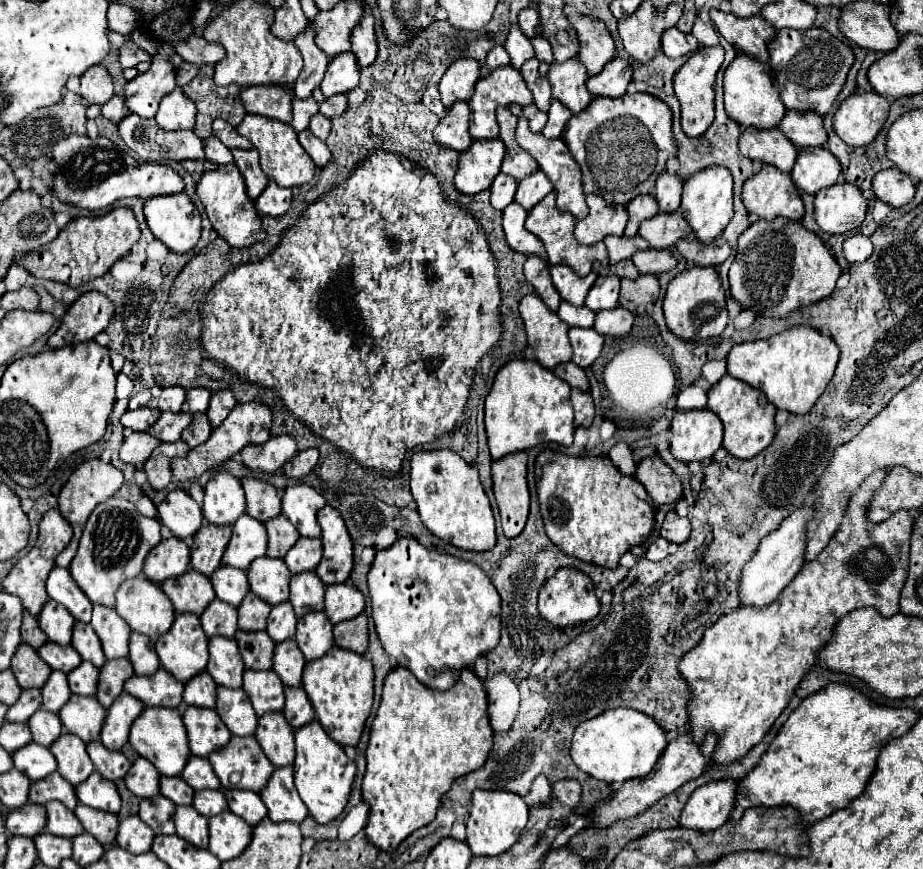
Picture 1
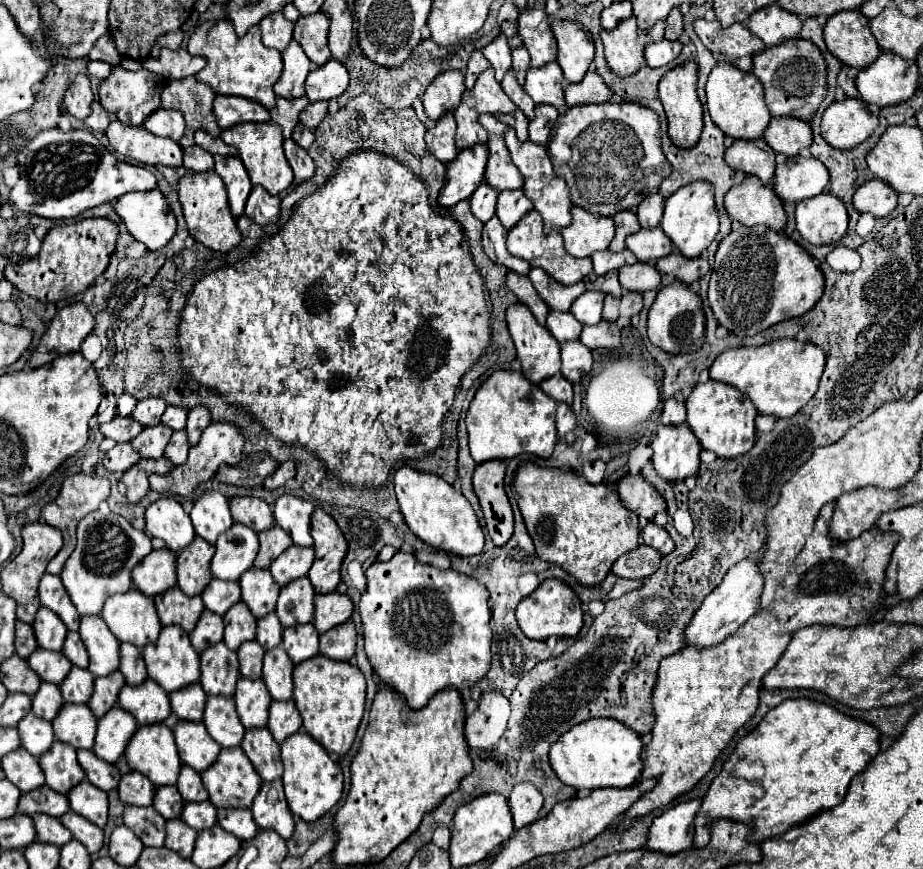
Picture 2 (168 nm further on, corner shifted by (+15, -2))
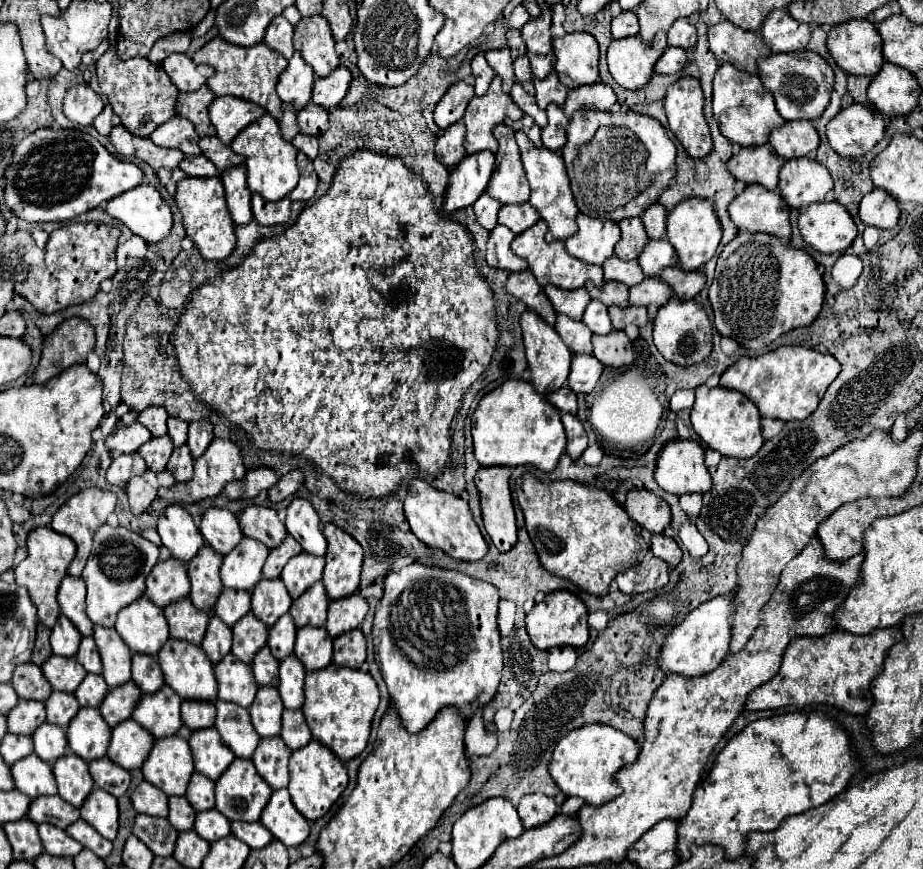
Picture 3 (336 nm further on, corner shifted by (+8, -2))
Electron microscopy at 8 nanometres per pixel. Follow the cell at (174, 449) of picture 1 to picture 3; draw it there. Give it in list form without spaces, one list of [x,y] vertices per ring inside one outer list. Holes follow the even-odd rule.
[[[145,471],[143,475],[139,477],[133,477],[125,491],[127,491],[127,497],[129,497],[129,507],[131,507],[131,513],[133,515],[141,515],[143,511],[147,511],[147,507],[155,501],[157,497],[157,489],[165,485],[165,487],[171,487],[175,485],[175,479],[169,471],[161,471],[161,473],[151,473],[151,471]]]

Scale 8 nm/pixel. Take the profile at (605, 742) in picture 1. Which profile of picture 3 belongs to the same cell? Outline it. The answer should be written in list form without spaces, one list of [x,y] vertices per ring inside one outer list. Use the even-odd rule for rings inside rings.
[[[597,723],[585,725],[561,737],[561,741],[553,751],[549,773],[557,783],[557,787],[567,797],[581,797],[589,805],[603,805],[621,793],[621,787],[617,785],[613,775],[623,765],[633,763],[637,755],[639,755],[639,747],[635,739],[631,739],[623,731],[617,731],[615,727],[607,727],[607,725],[597,725]]]

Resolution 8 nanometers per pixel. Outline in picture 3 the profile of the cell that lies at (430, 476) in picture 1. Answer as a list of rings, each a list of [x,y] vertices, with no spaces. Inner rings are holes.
[[[413,479],[409,485],[409,493],[405,499],[405,517],[419,541],[423,541],[431,549],[439,549],[445,555],[457,559],[457,561],[479,561],[487,553],[487,543],[473,521],[473,515],[469,511],[469,505],[465,499],[437,491],[431,485],[427,485],[421,479]]]

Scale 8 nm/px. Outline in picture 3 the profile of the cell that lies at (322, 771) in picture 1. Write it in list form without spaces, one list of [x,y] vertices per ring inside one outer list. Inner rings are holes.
[[[311,741],[303,749],[291,753],[289,793],[293,805],[305,819],[317,821],[319,817],[323,817],[331,809],[331,805],[339,799],[339,795],[345,791],[347,781],[349,777],[347,777],[345,763],[339,761],[339,757],[335,757],[335,753],[331,753],[331,749],[327,749],[323,743]]]

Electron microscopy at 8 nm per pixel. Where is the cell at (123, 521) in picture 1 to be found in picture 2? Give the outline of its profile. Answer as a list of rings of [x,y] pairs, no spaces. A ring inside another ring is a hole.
[[[88,513],[76,529],[76,549],[68,557],[60,579],[80,615],[98,615],[104,601],[114,593],[124,593],[132,587],[130,573],[138,561],[152,551],[150,537],[130,525],[128,519],[116,513]]]

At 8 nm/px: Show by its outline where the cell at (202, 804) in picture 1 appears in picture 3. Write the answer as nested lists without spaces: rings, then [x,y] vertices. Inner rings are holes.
[[[209,809],[209,811],[203,811],[197,815],[193,829],[197,831],[199,837],[213,843],[213,841],[223,839],[231,833],[231,823],[217,809]]]

